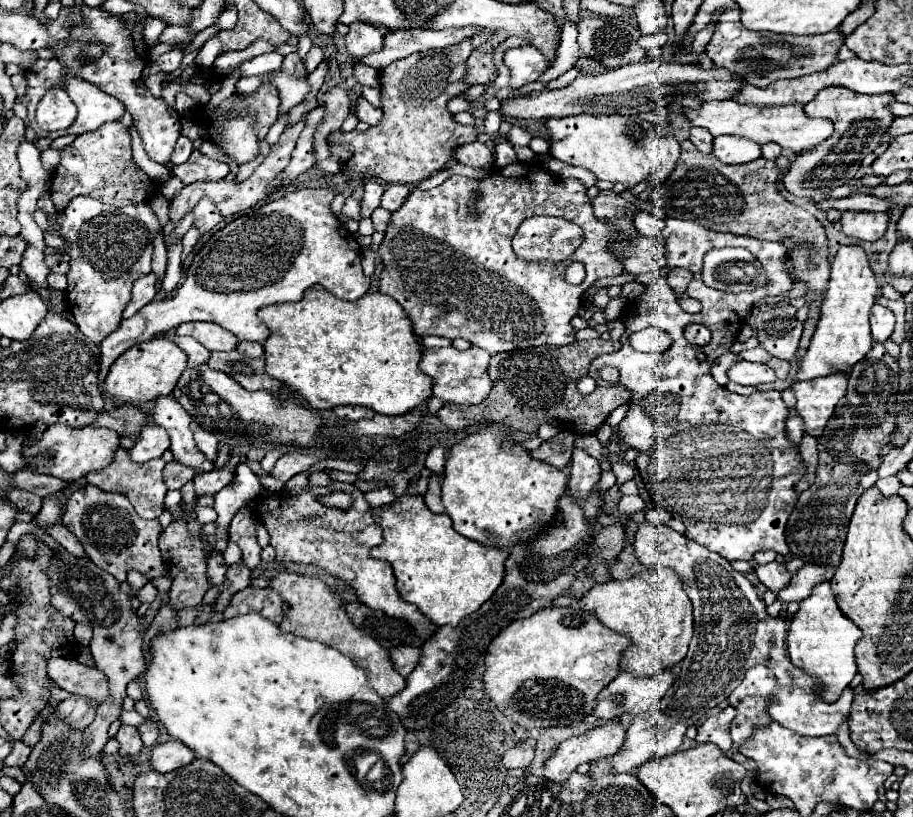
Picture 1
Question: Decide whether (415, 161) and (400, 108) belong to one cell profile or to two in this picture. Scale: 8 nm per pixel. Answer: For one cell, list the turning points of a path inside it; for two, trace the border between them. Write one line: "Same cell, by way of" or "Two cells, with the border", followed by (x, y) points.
Same cell, by way of (402, 123)

